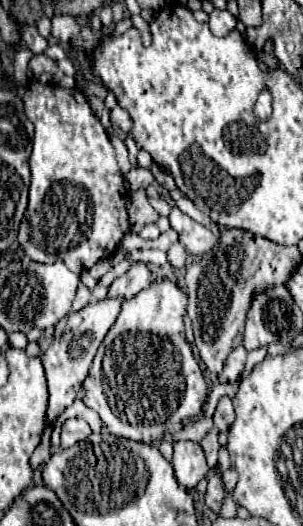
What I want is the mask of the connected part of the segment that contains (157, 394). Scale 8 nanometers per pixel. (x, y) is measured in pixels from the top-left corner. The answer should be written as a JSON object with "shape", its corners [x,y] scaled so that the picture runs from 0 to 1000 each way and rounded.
{"shape":[[[564,530],[505,534],[485,549],[452,557],[439,568],[406,572],[399,595],[380,618],[360,625],[347,648],[333,652],[307,683],[300,705],[274,724],[281,736],[274,762],[287,774],[327,785],[360,823],[439,838],[505,842],[531,835],[558,812],[591,808],[604,797],[663,789],[663,774],[683,759],[683,728],[611,644],[611,614],[604,614],[611,587],[617,587],[617,561]]]}

